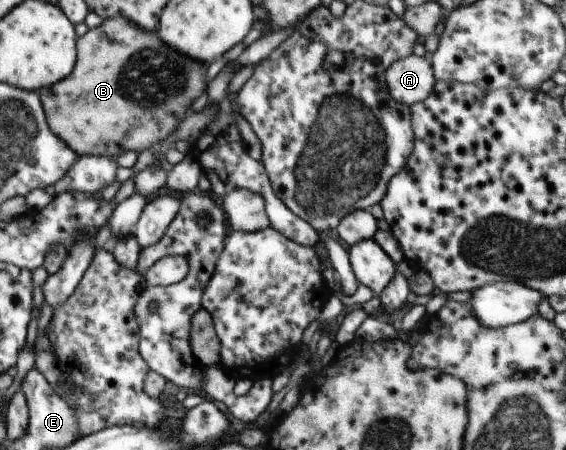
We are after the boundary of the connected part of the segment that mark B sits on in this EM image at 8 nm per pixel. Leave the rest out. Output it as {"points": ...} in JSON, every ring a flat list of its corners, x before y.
{"points":[[104,19,101,25,79,36,81,52,75,71,50,88,40,89,46,106,50,129,79,156,121,155,125,149,147,149,151,143,163,141,185,119,187,109,203,93,203,65,163,43,157,33,143,31,125,19]]}

